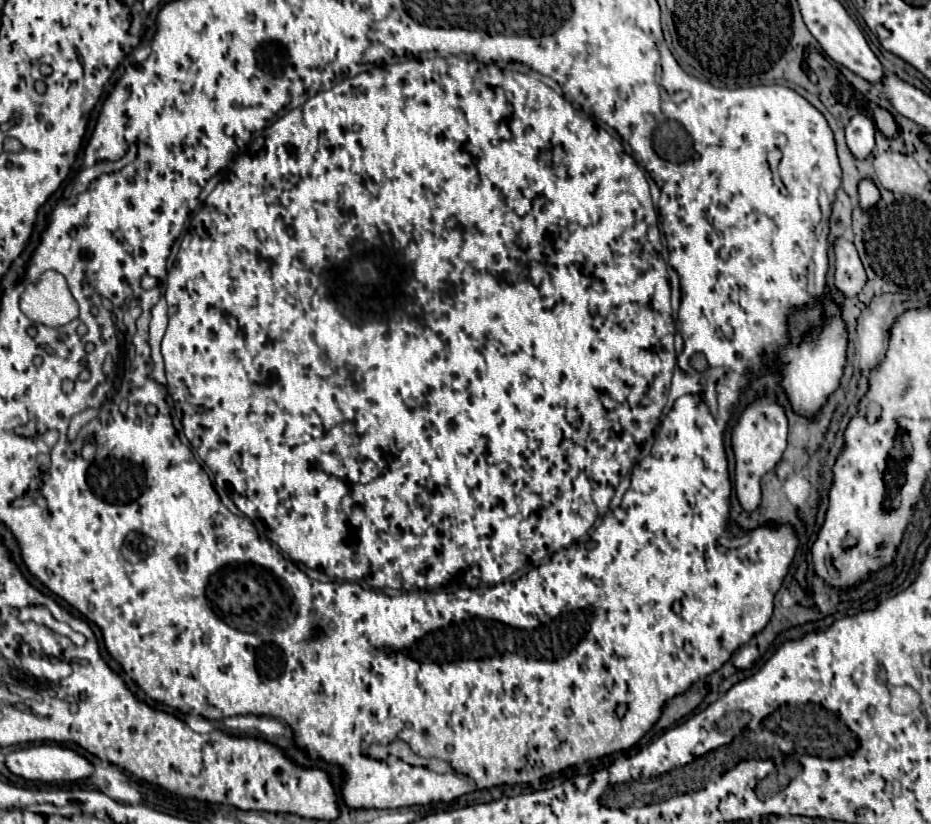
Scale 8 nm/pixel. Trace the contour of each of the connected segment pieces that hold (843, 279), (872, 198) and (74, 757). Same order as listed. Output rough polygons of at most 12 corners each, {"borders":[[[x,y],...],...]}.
{"borders":[[[837,238],[835,280],[845,298],[853,298],[867,282],[857,248]],[[874,183],[858,185],[858,203],[863,212],[873,208],[881,194]],[[57,744],[11,750],[19,778],[73,782],[91,776],[81,754]]]}

